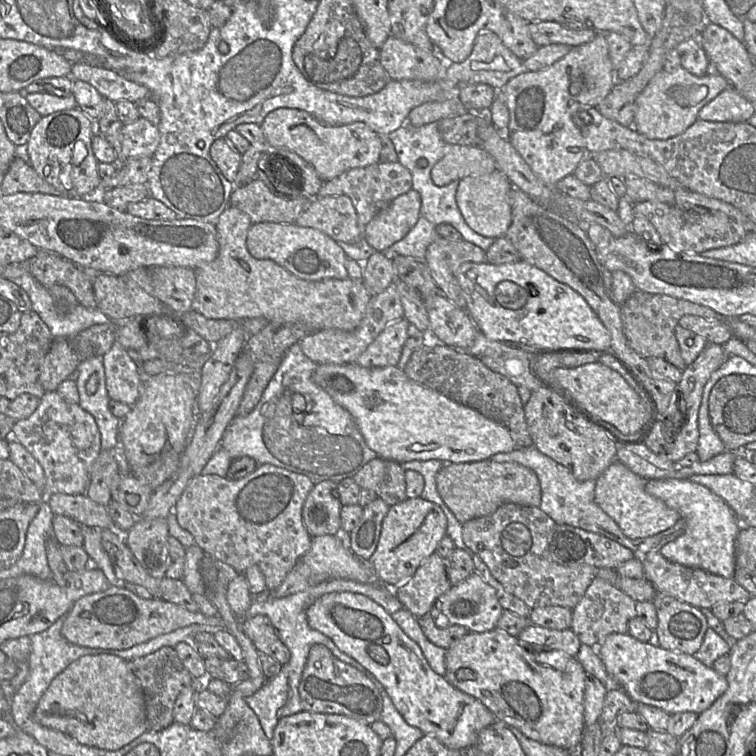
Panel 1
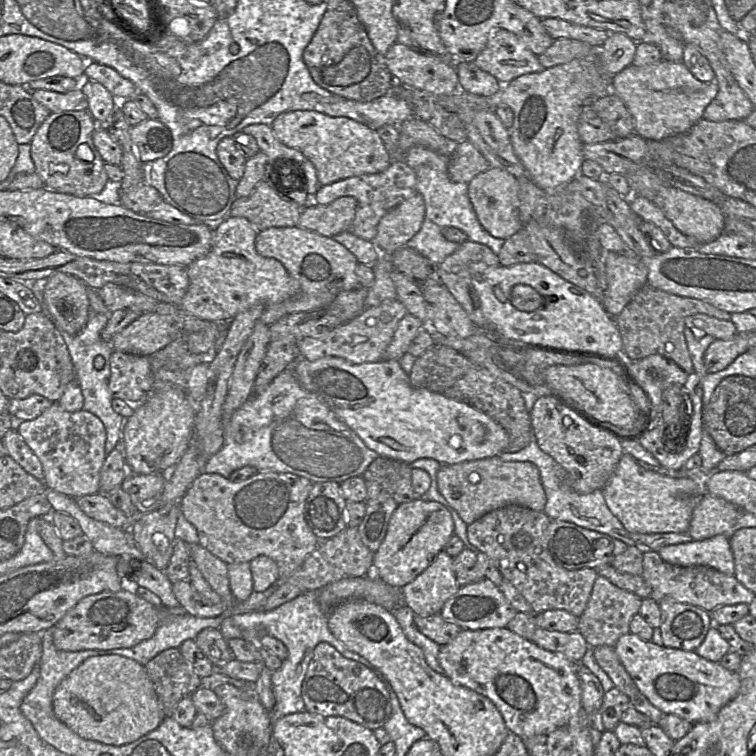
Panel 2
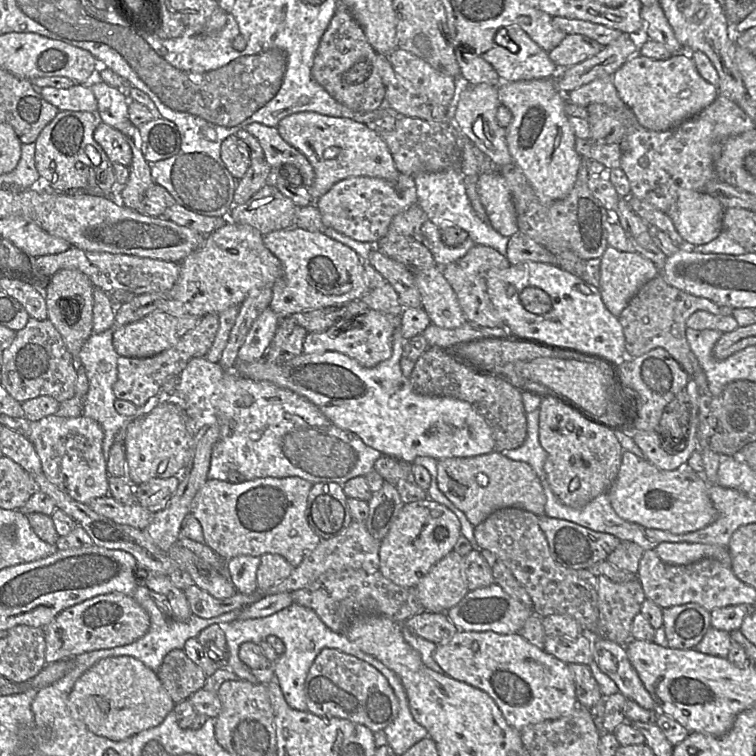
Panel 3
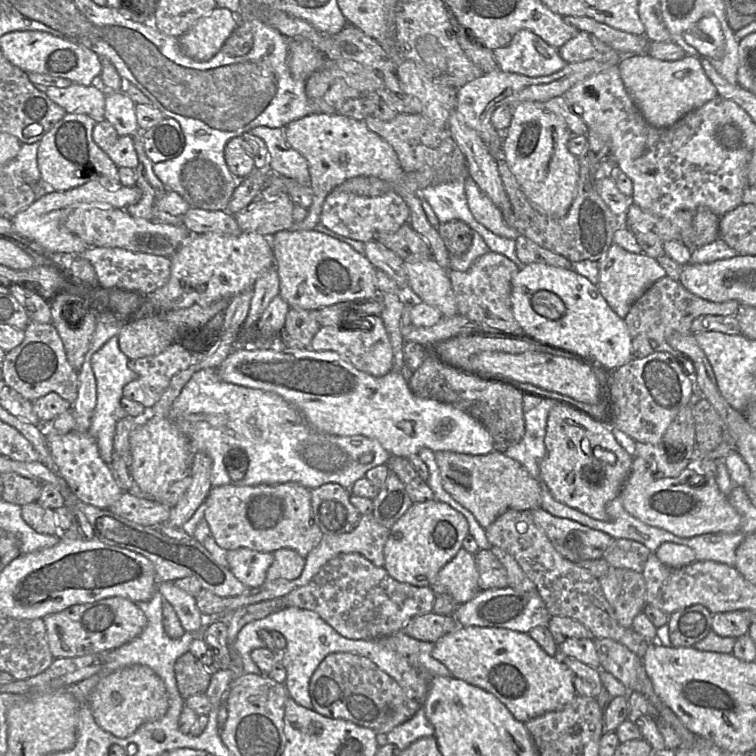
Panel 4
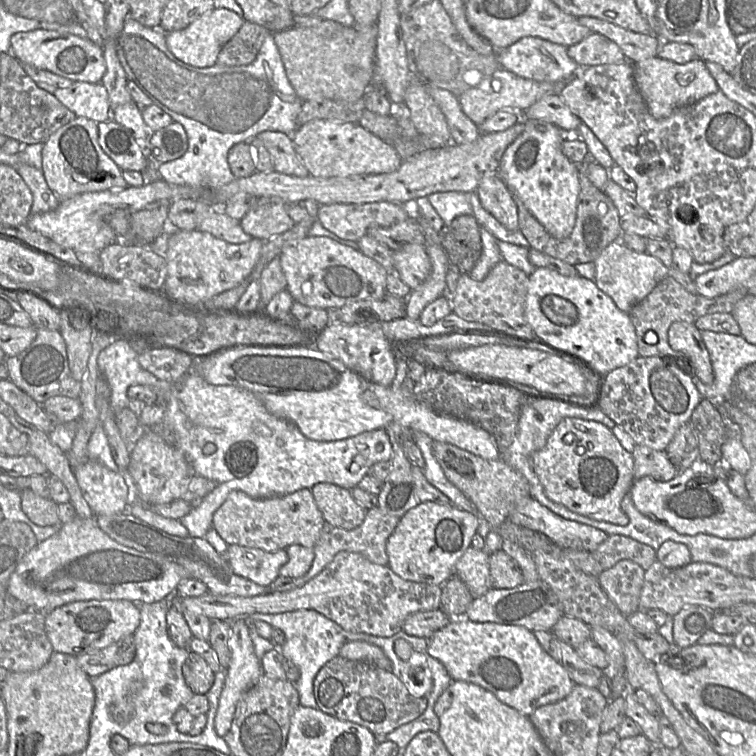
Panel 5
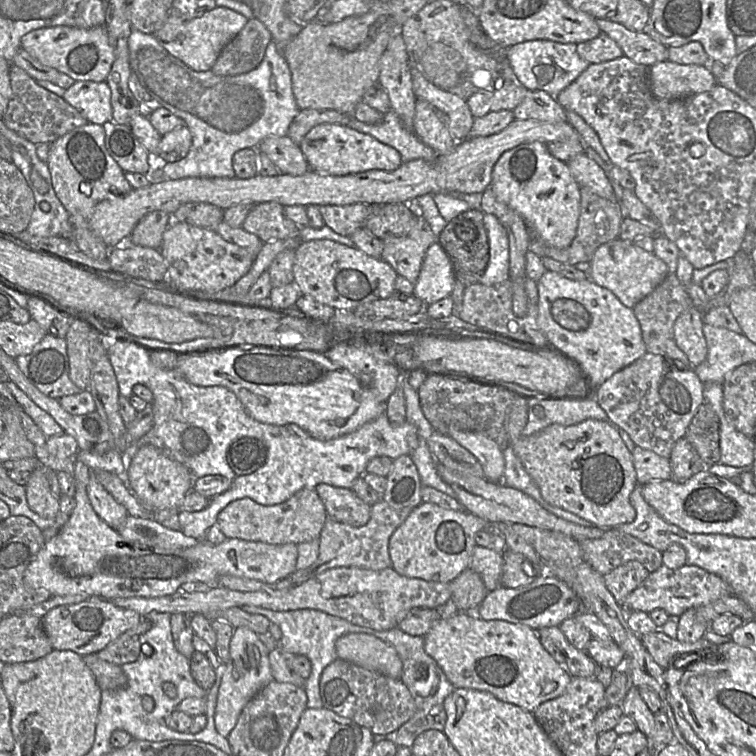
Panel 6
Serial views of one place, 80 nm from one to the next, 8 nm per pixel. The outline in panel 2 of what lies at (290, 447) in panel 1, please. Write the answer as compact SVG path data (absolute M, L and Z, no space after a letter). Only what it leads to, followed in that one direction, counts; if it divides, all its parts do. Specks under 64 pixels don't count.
M295 364L279 373L261 392L251 395L224 425L223 446L204 464L203 472L219 474L229 479L230 474L244 466L252 466L258 472L292 473L309 479L313 484L336 482L361 476L367 467L379 457L362 439L322 401L317 395L304 389L296 375Z

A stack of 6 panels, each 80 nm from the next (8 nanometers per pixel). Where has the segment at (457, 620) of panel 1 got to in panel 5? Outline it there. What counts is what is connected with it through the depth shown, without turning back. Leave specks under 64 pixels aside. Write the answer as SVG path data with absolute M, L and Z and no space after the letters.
M539 579L533 583L523 583L515 588L491 588L471 602L464 617L473 622L523 626L533 632L537 630L551 631L563 615L558 598L552 589Z

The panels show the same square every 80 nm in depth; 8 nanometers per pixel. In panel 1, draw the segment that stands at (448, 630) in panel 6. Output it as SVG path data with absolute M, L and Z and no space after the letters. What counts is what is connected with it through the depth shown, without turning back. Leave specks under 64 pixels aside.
M497 628L469 632L445 655L445 678L480 700L497 721L513 726L527 738L570 749L582 741L587 673L576 657L561 650L541 650Z

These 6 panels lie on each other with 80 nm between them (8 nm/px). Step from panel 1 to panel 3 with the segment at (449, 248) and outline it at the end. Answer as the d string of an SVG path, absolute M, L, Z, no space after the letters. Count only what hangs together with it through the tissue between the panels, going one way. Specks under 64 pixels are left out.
M475 244L462 258L442 268L445 279L454 290L467 322L490 328L504 327L504 322L487 293L486 278L491 269L506 269L511 264L506 256L492 247Z

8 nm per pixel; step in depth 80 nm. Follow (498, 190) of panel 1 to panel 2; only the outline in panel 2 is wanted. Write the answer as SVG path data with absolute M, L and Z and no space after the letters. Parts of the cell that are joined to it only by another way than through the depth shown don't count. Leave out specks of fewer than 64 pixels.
M490 167L479 173L468 183L468 196L479 223L491 236L505 240L522 229L518 181L507 171Z

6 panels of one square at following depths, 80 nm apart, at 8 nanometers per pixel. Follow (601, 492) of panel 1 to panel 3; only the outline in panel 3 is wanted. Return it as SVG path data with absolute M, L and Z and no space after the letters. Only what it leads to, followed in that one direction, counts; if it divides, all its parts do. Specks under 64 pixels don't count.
M624 451L617 477L607 494L612 508L622 519L646 528L684 534L700 530L717 519L709 487L704 473L699 474L688 465L673 471L662 470L645 458Z

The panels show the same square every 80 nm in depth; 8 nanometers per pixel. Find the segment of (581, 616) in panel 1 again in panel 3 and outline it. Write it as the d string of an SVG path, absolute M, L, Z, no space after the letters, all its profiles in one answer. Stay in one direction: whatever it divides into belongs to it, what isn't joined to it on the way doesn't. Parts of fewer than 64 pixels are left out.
M598 576L597 594L599 618L593 637L602 637L620 645L626 645L631 640L633 619L639 612L649 621L655 630L663 626L663 609L645 597L642 584L638 578L618 583L605 576Z

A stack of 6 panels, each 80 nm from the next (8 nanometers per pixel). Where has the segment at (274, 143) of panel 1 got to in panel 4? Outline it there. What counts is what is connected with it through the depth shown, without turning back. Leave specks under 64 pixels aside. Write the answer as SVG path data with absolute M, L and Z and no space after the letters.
M312 113L296 119L284 128L287 143L307 161L310 174L309 186L312 203L301 222L294 222L292 230L313 230L320 222L322 205L326 196L343 181L373 176L390 183L407 203L410 214L408 223L429 244L432 258L444 269L449 270L450 254L436 228L427 220L420 204L419 192L413 192L402 185L404 171L394 149L377 134L370 131L363 121L337 114Z

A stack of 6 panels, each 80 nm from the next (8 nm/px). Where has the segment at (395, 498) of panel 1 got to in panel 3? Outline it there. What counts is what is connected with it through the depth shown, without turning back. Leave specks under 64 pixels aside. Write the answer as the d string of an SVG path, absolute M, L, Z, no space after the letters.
M382 455L374 463L373 470L397 489L404 504L427 498L427 491L415 481L411 463Z

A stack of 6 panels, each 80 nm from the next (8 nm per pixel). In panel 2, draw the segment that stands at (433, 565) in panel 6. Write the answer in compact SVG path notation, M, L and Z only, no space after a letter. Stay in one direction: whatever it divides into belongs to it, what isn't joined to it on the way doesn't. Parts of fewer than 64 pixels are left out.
M424 497L399 504L389 520L380 547L374 552L372 575L393 587L402 588L431 564L453 535L452 516L442 504Z

